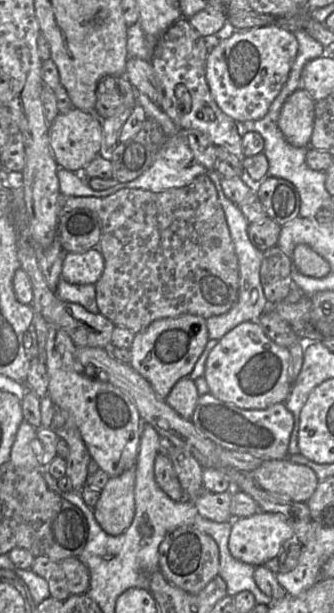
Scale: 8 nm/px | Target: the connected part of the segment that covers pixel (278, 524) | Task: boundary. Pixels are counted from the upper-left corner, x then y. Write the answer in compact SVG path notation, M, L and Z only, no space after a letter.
M259 511L250 517L233 519L228 543L235 559L253 566L262 566L277 557L283 547L294 539L292 526L281 514Z

